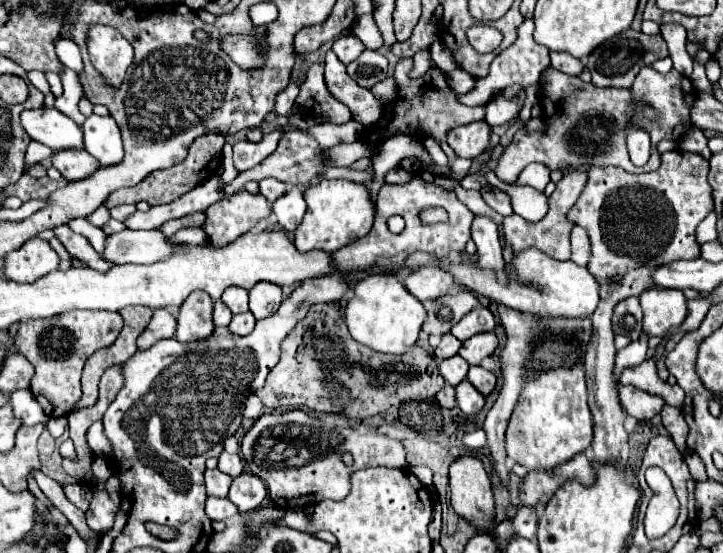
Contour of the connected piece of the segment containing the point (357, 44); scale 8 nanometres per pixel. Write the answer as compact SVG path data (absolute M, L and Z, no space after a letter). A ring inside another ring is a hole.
M342 35L342 37L338 37L336 41L334 41L334 45L332 45L332 51L336 53L336 57L344 63L344 65L348 65L348 63L352 63L356 57L360 57L360 53L364 51L366 47L362 45L362 41L356 37L356 35Z

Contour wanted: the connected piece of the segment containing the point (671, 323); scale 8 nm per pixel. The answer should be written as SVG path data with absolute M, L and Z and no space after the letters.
M656 287L640 295L640 305L644 311L644 333L648 337L670 335L670 329L680 327L686 319L686 297L678 289Z

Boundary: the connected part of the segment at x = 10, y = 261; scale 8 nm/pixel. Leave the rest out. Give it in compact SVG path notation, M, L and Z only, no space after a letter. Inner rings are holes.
M40 237L28 239L20 249L6 255L6 277L18 283L32 283L56 271L60 265L58 253Z

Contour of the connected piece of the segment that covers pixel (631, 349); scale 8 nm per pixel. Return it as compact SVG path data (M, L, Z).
M642 333L642 337L630 345L626 345L624 349L616 351L616 361L614 361L614 377L616 377L616 385L620 383L620 373L628 367L636 367L646 359L646 343L648 337Z

